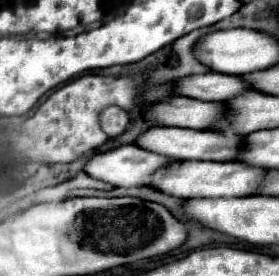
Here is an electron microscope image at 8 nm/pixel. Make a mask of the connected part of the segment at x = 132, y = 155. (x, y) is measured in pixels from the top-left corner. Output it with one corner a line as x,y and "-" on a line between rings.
127,144
95,154
89,158
83,170
91,178
103,180
111,186
143,186
159,168
169,162
171,160
165,156

